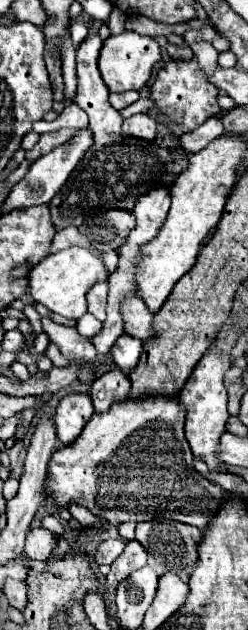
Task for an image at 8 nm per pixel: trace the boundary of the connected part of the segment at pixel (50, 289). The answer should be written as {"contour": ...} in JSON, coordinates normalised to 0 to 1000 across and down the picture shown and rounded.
{"contour":[[[270,392],[238,402],[181,408],[157,421],[141,421],[117,433],[117,462],[133,475],[181,484],[198,494],[238,497],[254,503],[319,506],[351,497],[351,462],[407,446],[431,446],[440,430],[407,408],[391,408],[367,395],[343,392]]]}

